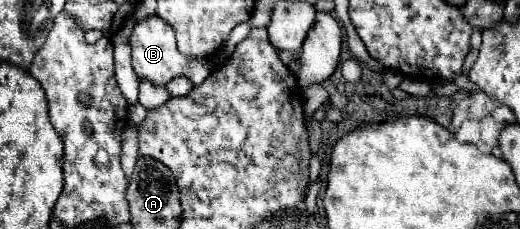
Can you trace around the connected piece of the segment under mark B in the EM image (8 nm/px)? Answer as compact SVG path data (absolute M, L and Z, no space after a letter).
M159 16L141 20L133 28L131 46L133 46L133 70L137 72L139 78L147 78L155 86L165 86L167 82L171 82L173 78L179 78L179 76L185 76L195 86L199 86L209 76L209 72L211 72L211 62L207 62L207 60L193 60L189 56L183 56L177 50L175 32L169 30L169 26Z

